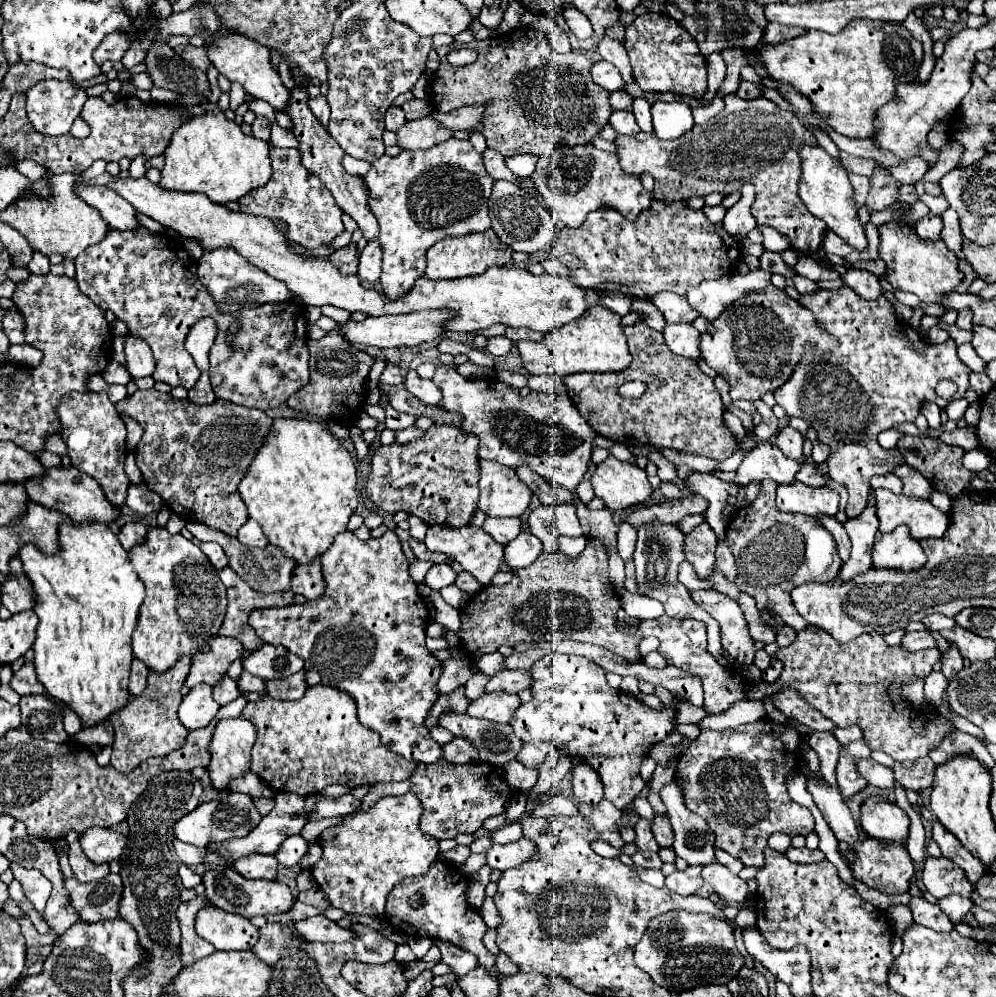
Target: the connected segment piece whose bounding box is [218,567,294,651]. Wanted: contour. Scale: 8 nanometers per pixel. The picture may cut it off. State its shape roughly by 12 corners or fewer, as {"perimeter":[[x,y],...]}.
{"perimeter":[[230,567],[218,575],[228,589],[228,613],[218,633],[246,651],[264,641],[248,625],[260,607],[292,603],[292,591],[256,593]]}

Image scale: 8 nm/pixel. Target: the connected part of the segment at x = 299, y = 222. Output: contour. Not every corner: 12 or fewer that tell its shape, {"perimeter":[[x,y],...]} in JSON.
{"perimeter":[[270,149],[272,177],[238,199],[282,219],[304,249],[344,231],[342,211],[298,149]]}

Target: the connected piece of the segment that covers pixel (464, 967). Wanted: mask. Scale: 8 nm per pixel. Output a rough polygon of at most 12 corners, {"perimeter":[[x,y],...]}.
{"perimeter":[[436,941],[442,961],[462,977],[478,959],[452,943]]}

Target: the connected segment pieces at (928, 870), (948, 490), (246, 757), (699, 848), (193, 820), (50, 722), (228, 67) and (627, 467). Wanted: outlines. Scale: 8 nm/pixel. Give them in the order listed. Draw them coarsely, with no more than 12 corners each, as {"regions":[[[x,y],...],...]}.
{"regions":[[[946,857],[926,859],[922,883],[936,899],[970,897],[964,871]],[[906,435],[898,449],[936,491],[956,497],[976,477],[964,451]],[[220,719],[208,751],[214,791],[250,771],[256,729]],[[682,783],[660,789],[676,855],[688,865],[714,863],[714,833],[684,807]],[[242,793],[198,805],[174,837],[194,847],[248,835],[260,813]],[[44,695],[20,699],[34,739],[66,743],[60,711]],[[244,35],[220,37],[208,59],[254,99],[286,111],[290,91],[270,49]],[[614,455],[596,465],[594,495],[610,511],[652,495],[646,471]]]}

